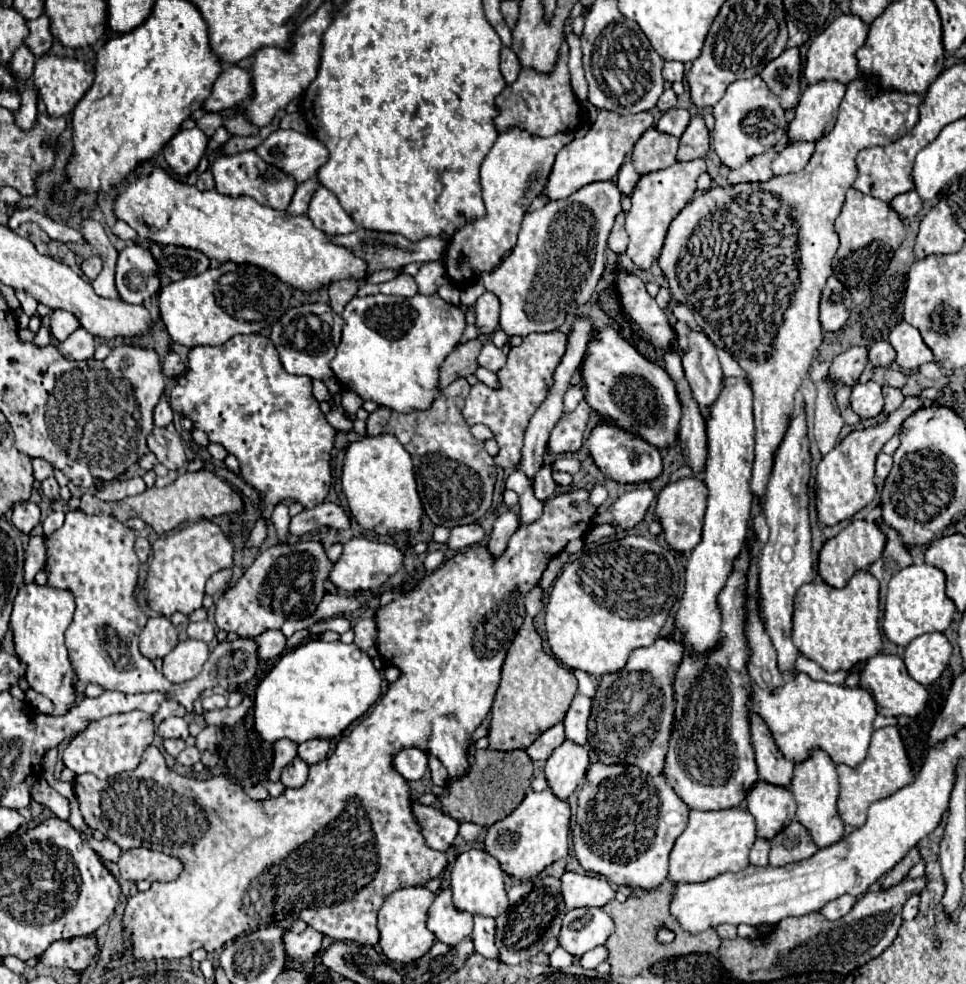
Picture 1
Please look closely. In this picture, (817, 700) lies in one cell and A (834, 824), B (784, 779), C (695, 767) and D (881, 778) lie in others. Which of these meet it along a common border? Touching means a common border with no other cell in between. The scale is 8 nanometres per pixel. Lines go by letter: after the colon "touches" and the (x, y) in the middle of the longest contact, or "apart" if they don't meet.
A: touches (813, 753)
B: touches (772, 740)
C: touches (747, 701)
D: touches (863, 759)

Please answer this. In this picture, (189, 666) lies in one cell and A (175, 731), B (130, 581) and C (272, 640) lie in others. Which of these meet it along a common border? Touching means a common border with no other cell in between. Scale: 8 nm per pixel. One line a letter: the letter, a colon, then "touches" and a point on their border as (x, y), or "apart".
A: apart
B: touches (187, 679)
C: apart

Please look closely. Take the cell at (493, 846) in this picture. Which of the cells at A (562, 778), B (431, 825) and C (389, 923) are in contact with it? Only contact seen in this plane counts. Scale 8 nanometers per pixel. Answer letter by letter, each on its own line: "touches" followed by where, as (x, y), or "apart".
A: touches (556, 795)
B: apart
C: apart

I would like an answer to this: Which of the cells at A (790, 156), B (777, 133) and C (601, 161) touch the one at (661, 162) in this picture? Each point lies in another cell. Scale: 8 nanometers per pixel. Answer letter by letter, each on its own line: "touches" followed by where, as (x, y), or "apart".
A: apart
B: apart
C: touches (640, 136)

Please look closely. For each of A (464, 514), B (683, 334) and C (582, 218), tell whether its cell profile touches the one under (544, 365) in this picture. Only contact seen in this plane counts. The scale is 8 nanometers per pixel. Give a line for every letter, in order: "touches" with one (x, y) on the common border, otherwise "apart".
A: touches (463, 407)
B: apart
C: touches (540, 332)

